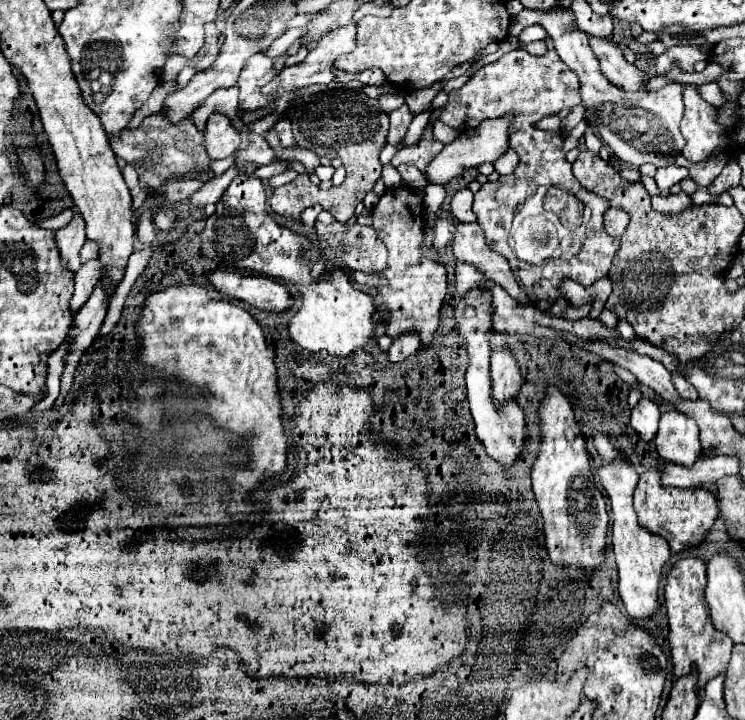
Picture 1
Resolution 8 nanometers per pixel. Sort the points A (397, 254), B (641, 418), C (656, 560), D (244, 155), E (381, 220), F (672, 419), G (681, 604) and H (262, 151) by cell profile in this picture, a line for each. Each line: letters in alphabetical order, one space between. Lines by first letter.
A E
B
C
D H
F
G

